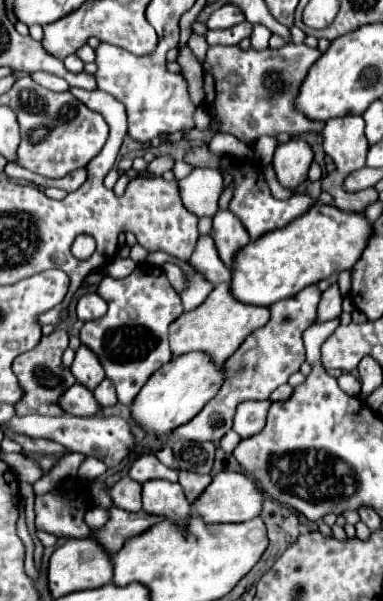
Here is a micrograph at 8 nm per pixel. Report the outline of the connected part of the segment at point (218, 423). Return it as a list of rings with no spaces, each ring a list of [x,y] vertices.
[[[311,285],[303,291],[299,291],[297,295],[293,297],[287,297],[275,305],[271,305],[271,321],[261,327],[259,331],[253,331],[245,341],[243,345],[225,361],[225,381],[223,381],[223,387],[219,391],[219,395],[215,399],[211,399],[189,423],[177,427],[173,433],[179,437],[179,439],[191,439],[191,441],[213,441],[213,443],[219,443],[223,435],[227,435],[227,431],[231,429],[233,425],[233,415],[235,415],[235,407],[241,403],[241,401],[247,401],[247,399],[267,399],[279,385],[287,383],[289,375],[291,373],[297,373],[301,363],[305,361],[305,347],[303,347],[303,331],[307,327],[313,325],[315,321],[315,315],[317,315],[317,305],[319,305],[319,299],[321,299],[321,291],[317,285]]]

